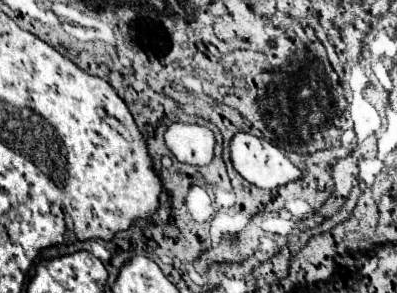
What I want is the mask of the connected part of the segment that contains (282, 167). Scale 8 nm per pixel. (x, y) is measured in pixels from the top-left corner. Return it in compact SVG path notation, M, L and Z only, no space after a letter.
M238 133L232 139L232 163L246 181L262 189L276 189L302 177L282 149L250 133Z

